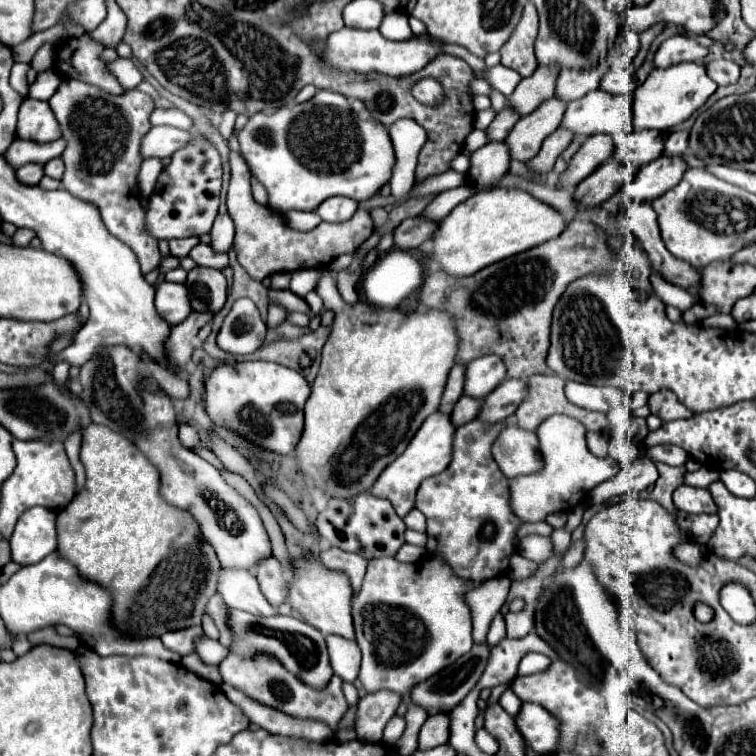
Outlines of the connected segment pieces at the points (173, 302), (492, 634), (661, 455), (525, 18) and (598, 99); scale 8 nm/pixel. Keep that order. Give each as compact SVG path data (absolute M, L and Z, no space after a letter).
M162 282L156 288L156 312L160 318L164 318L168 324L178 324L186 320L190 314L190 300L186 298L184 284L174 282Z
M498 612L498 614L492 618L492 622L490 622L488 644L490 644L490 646L496 646L504 636L506 636L506 622L504 622L504 616Z
M656 445L647 448L647 455L652 460L670 464L670 466L682 466L688 460L686 450L676 445Z
M528 2L512 36L500 48L502 66L516 70L520 76L530 76L536 70L536 62L534 62L536 34L538 34L538 14L534 4Z
M592 90L584 98L568 102L560 128L570 130L576 136L594 136L594 134L614 134L618 130L630 132L630 100L632 96L612 96L602 90Z

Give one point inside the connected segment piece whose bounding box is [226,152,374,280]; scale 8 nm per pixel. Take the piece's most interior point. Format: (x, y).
(263, 244)

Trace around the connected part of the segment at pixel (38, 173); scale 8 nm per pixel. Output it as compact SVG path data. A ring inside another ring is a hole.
M22 166L22 170L16 170L18 182L22 182L26 186L36 186L42 176L44 176L42 166Z

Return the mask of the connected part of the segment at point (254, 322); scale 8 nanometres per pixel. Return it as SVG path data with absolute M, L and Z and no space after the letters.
M250 298L234 302L218 332L218 346L230 354L252 354L266 338L266 324Z

